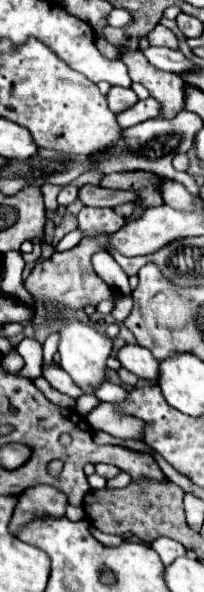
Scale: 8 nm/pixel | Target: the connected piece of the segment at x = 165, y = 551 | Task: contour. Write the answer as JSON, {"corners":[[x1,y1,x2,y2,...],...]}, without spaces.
{"corners":[[158,538,150,546,158,552,160,560,164,562,164,566,170,566,176,558,180,558,180,556,186,554,186,548,180,542,170,540,170,538]]}

